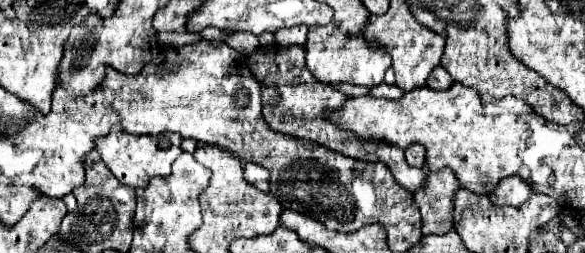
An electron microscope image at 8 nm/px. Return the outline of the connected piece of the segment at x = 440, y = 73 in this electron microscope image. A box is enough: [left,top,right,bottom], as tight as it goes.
[426,67,452,89]

